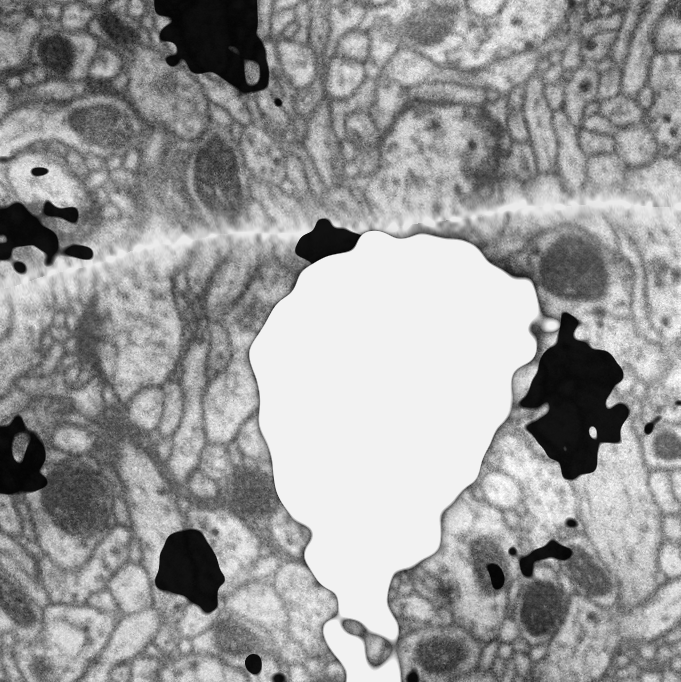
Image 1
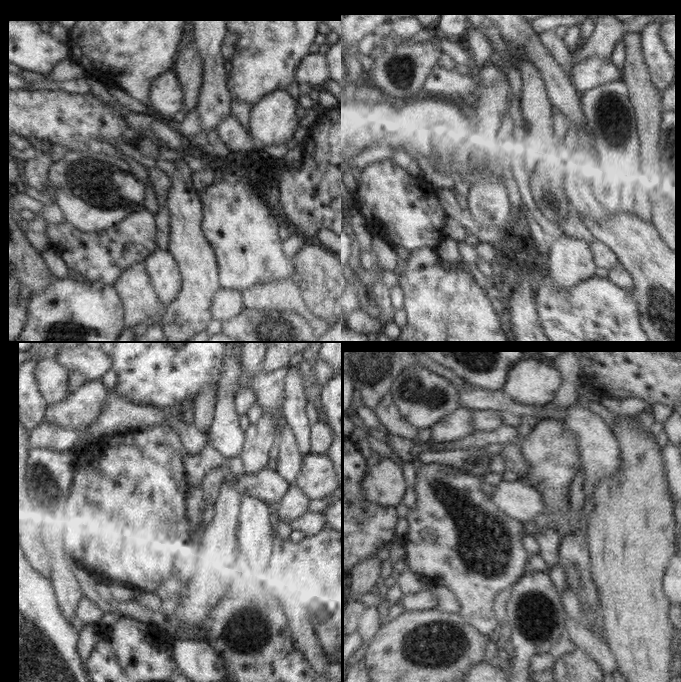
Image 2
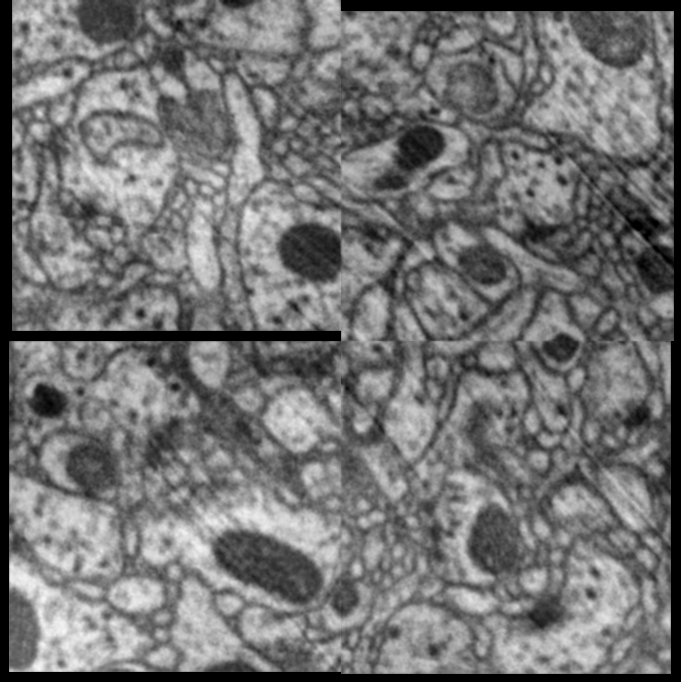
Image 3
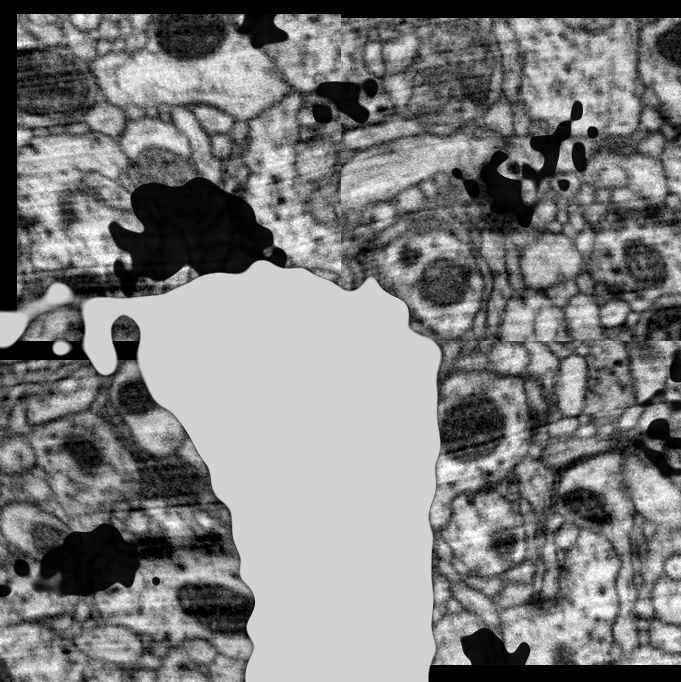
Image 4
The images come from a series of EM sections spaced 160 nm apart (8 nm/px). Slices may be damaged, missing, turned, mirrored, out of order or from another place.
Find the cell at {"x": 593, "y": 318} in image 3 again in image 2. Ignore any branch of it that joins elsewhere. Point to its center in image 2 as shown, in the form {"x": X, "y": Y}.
{"x": 197, "y": 661}

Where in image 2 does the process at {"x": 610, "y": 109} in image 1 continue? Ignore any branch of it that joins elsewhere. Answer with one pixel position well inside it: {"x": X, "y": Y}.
{"x": 295, "y": 399}

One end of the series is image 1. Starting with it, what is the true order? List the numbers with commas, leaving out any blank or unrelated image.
1, 2, 3, 4

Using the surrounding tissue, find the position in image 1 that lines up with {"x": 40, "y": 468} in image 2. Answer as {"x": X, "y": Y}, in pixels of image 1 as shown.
{"x": 358, "y": 130}

